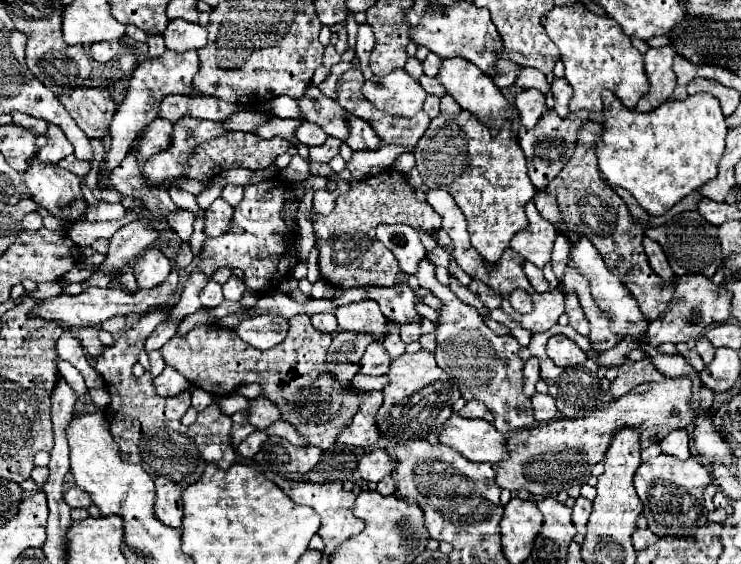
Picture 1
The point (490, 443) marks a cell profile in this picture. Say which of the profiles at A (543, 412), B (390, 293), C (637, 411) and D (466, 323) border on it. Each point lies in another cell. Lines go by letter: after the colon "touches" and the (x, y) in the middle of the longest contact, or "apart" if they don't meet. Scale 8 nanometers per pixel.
A: apart
B: apart
C: touches (507, 454)
D: touches (497, 428)

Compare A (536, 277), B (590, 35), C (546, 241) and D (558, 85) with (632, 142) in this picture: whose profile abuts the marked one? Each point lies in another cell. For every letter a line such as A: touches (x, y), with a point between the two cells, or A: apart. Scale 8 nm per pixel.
A: apart
B: touches (616, 98)
C: apart
D: apart

